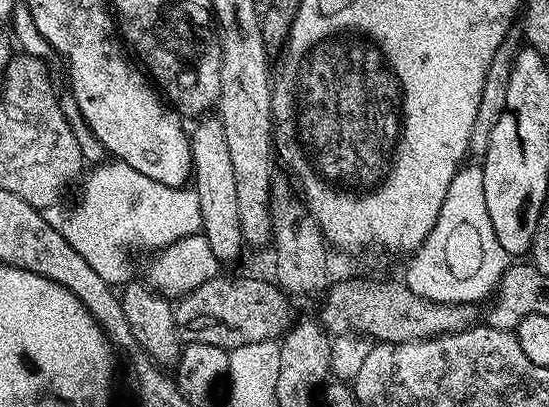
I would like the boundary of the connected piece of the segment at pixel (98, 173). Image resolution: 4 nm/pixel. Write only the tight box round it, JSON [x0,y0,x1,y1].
[59,159,201,287]

